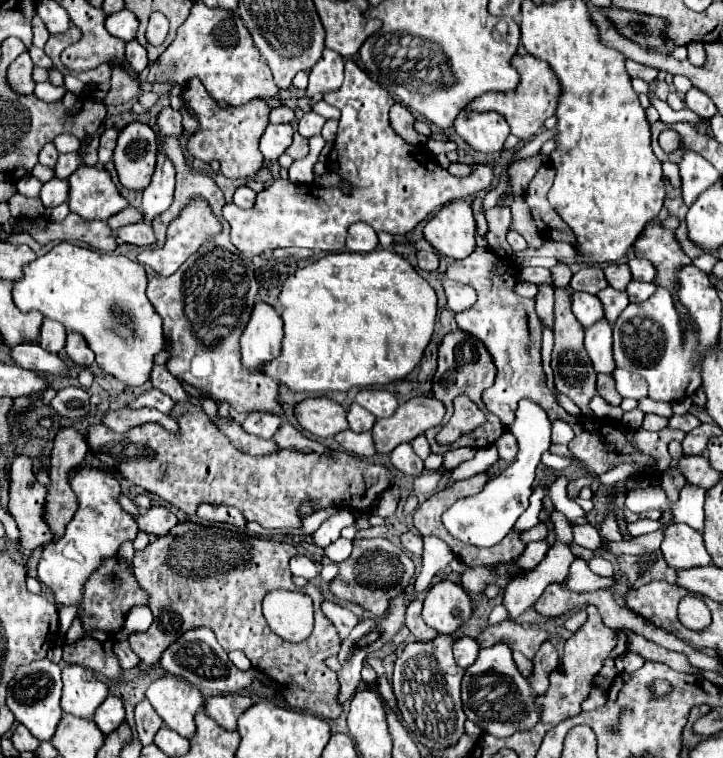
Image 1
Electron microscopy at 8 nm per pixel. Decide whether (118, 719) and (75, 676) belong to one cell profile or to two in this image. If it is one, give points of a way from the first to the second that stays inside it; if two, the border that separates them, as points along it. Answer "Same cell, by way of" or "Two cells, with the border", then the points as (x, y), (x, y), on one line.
Two cells, with the border (93, 718), (96, 709), (98, 709), (98, 707), (104, 702), (104, 699), (106, 699), (106, 697), (108, 697), (109, 694)

